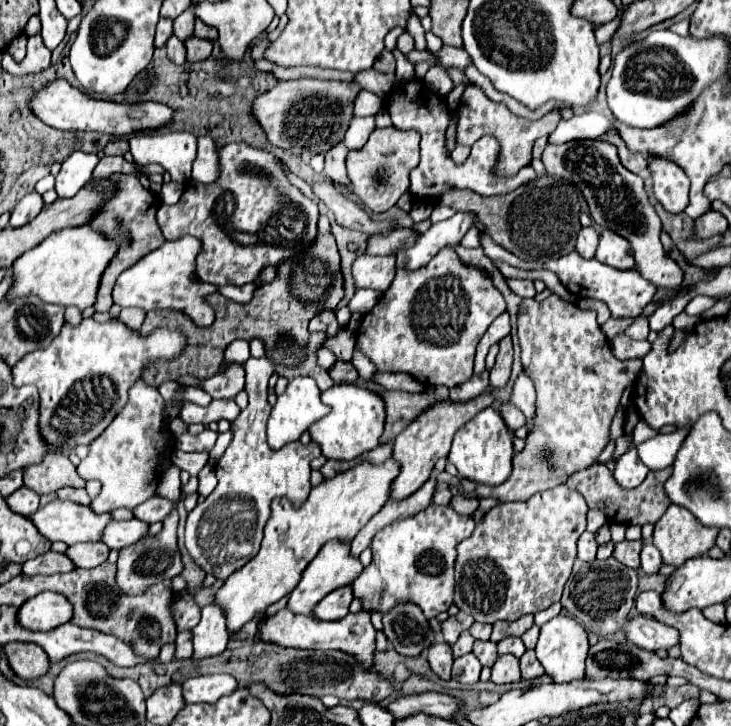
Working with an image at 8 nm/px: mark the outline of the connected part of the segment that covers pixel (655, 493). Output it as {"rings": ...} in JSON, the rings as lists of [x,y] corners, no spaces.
{"rings":[[[592,464],[586,470],[580,470],[576,474],[572,474],[566,480],[566,486],[570,490],[576,490],[584,496],[586,504],[590,508],[600,508],[610,522],[618,522],[618,524],[636,524],[636,526],[644,526],[644,524],[654,524],[670,506],[668,494],[664,492],[664,482],[668,480],[668,476],[672,474],[672,468],[664,468],[664,470],[656,470],[650,472],[646,476],[646,480],[634,488],[634,490],[624,490],[616,484],[612,472],[608,470],[606,464]]]}

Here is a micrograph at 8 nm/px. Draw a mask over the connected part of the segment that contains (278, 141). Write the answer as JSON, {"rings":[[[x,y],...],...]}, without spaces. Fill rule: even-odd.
{"rings":[[[298,78],[298,80],[278,82],[272,90],[258,94],[254,98],[252,114],[272,146],[290,150],[292,154],[300,154],[302,150],[312,150],[312,154],[326,154],[328,148],[342,142],[348,124],[354,118],[352,108],[360,92],[362,86],[338,80]],[[310,98],[320,98],[320,104],[334,104],[334,106],[296,106]]]}

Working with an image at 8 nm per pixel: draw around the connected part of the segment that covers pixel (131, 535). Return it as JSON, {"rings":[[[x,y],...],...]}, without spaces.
{"rings":[[[124,520],[124,522],[110,522],[104,528],[104,536],[100,538],[100,542],[104,542],[108,548],[120,550],[124,546],[130,546],[134,542],[138,542],[140,538],[144,538],[148,532],[148,524],[140,522],[140,520]]]}

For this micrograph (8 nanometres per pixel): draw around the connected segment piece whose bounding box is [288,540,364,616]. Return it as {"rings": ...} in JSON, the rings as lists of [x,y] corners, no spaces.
{"rings":[[[332,540],[328,542],[322,552],[308,564],[308,568],[304,570],[302,574],[302,580],[298,582],[298,586],[292,590],[292,596],[290,596],[290,602],[288,602],[288,608],[294,610],[294,612],[304,612],[306,616],[312,614],[314,606],[324,598],[328,596],[332,590],[336,588],[342,588],[342,586],[348,586],[352,584],[360,572],[364,570],[364,566],[360,564],[360,560],[356,556],[352,556],[352,552],[348,552],[348,544],[350,542],[342,542],[342,540]]]}

